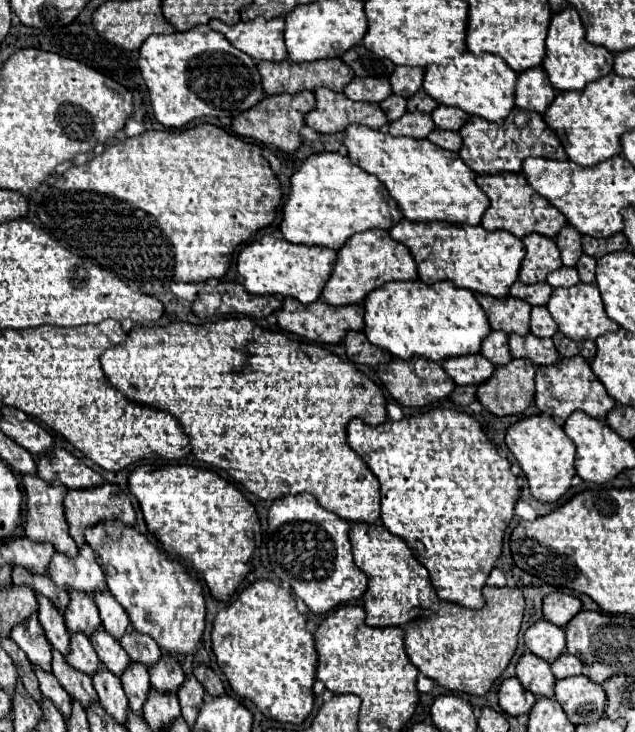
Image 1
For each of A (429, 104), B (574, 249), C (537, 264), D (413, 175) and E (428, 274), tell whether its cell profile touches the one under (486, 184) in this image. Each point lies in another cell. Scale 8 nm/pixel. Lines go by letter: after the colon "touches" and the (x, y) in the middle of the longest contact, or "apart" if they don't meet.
A: apart
B: touches (559, 230)
C: touches (539, 234)
D: touches (486, 196)
E: touches (500, 230)

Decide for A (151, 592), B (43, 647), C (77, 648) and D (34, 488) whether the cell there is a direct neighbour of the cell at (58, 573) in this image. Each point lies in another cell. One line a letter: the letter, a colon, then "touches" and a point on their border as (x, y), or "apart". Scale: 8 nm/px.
A: touches (97, 562)
B: apart
C: apart
D: touches (67, 555)

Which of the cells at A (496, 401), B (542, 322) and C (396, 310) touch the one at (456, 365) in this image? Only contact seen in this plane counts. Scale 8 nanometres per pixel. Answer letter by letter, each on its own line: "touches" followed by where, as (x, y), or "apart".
A: touches (488, 379)
B: apart
C: touches (459, 357)

